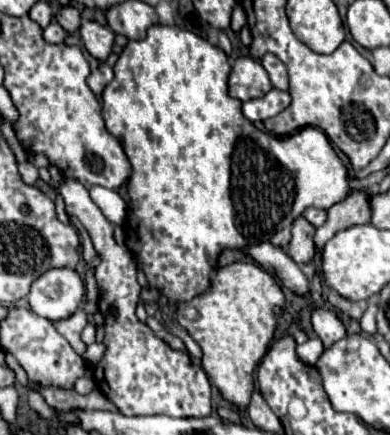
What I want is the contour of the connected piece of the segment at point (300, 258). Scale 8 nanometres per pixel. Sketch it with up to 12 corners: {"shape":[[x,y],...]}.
{"shape":[[299,217],[293,223],[289,255],[305,265],[315,257],[315,227]]}

